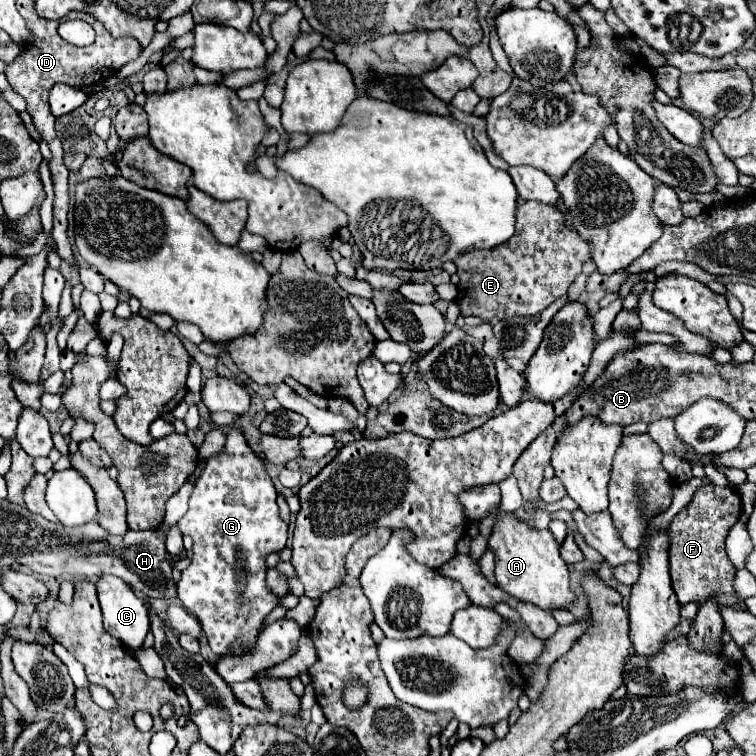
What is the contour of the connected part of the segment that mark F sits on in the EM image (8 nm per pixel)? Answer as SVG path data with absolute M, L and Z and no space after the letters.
M701 486L691 502L673 518L669 534L669 568L673 590L681 606L689 602L701 603L709 596L715 596L721 605L735 607L737 594L733 590L735 566L731 564L725 552L727 532L741 516L741 498L739 492L731 486Z

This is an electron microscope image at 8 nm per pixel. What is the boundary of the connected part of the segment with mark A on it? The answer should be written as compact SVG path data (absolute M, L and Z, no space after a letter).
M499 514L499 520L489 538L495 550L495 578L497 584L521 602L531 602L547 612L567 608L577 600L571 590L569 570L559 556L559 542L549 530L533 530L513 514Z

